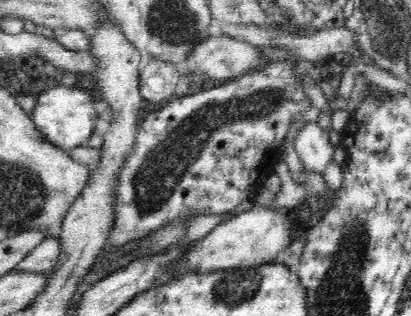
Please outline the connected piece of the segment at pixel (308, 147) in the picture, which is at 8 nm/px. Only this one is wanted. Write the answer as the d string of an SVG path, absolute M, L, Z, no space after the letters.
M316 121L306 123L297 133L294 143L305 169L322 174L334 163L336 147L330 143L328 132L322 130Z

